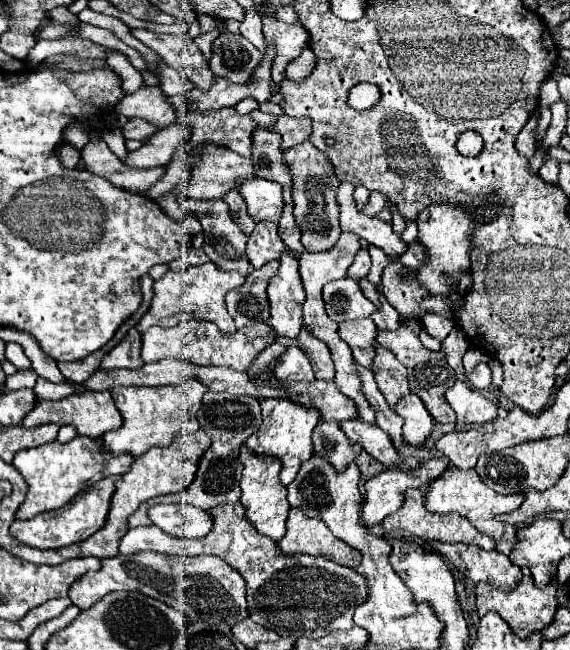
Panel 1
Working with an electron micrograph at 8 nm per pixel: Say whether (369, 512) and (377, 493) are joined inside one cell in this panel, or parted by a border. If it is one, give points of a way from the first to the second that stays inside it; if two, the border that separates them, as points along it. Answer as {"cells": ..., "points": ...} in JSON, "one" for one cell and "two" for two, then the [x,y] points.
{"cells":"one","points":[[375,503]]}

